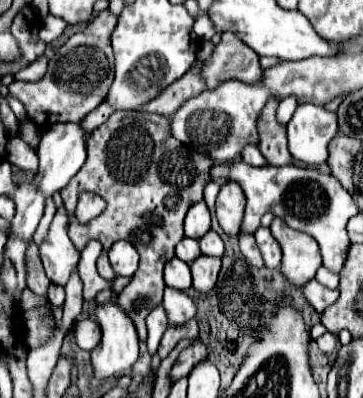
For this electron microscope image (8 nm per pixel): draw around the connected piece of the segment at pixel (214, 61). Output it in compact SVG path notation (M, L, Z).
M228 30L222 34L220 44L206 60L204 78L208 88L216 88L228 80L256 84L264 78L264 70L260 68L258 54L252 48L244 46L244 42Z

